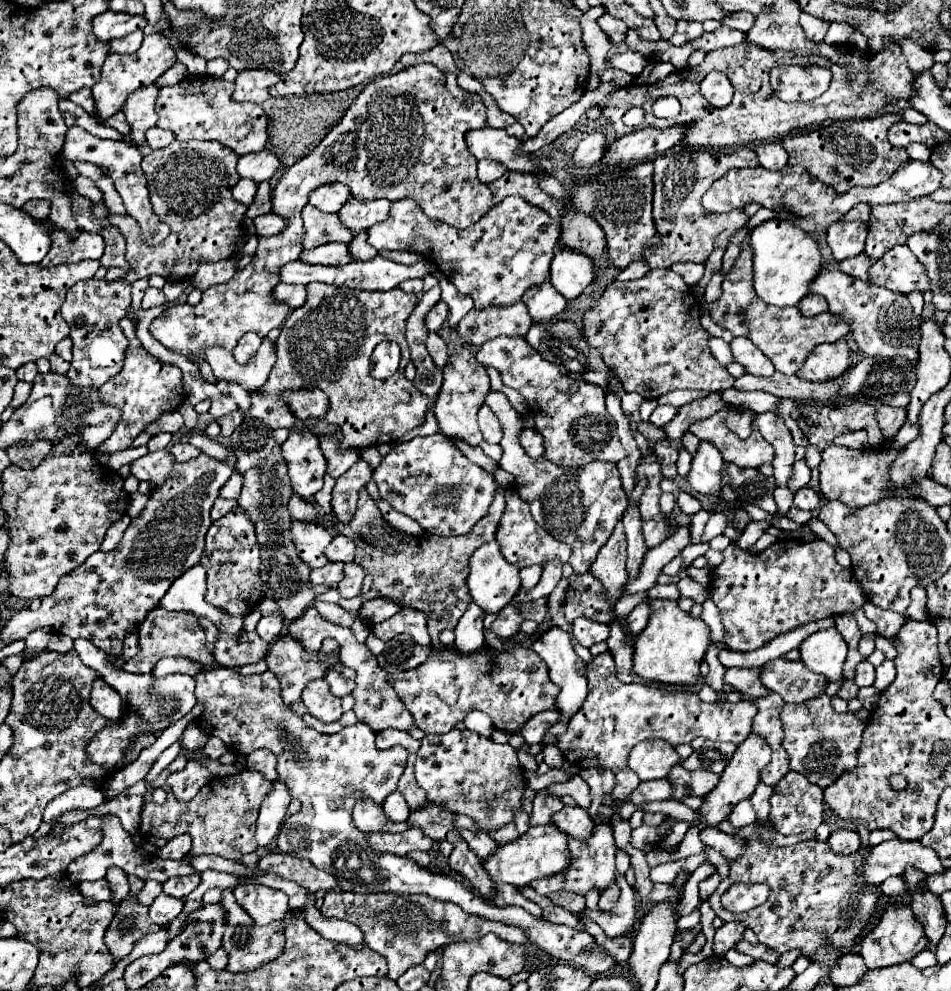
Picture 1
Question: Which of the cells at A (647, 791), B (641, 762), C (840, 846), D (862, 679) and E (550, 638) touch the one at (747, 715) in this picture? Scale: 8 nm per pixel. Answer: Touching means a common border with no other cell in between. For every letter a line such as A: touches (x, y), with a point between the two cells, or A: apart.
A: touches (635, 789)
B: touches (635, 745)
C: apart
D: apart
E: touches (580, 706)

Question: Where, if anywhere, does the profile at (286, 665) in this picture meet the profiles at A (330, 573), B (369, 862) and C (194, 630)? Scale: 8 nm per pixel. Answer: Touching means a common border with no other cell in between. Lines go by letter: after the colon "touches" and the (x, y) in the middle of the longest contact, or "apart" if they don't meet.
A: apart
B: touches (281, 697)
C: apart

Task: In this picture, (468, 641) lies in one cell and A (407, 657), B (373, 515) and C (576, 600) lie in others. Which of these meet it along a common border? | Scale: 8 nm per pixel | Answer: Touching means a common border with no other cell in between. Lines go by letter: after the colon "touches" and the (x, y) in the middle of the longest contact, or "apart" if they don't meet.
A: apart
B: touches (462, 615)
C: apart

